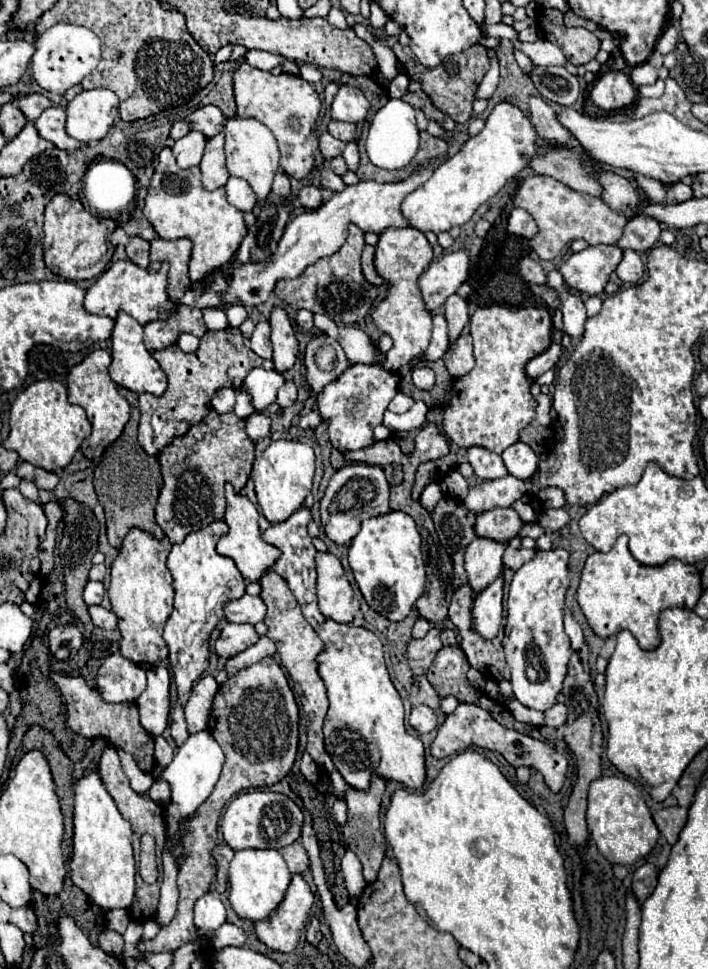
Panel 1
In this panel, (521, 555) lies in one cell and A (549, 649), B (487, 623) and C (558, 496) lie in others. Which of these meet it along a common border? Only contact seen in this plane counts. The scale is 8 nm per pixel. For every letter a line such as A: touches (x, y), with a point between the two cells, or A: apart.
A: touches (512, 580)
B: touches (502, 595)
C: apart

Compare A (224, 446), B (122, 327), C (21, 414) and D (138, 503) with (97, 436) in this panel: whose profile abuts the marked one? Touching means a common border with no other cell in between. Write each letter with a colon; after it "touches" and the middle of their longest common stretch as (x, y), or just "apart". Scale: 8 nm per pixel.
A: apart
B: touches (108, 369)
C: touches (84, 412)
D: touches (124, 425)

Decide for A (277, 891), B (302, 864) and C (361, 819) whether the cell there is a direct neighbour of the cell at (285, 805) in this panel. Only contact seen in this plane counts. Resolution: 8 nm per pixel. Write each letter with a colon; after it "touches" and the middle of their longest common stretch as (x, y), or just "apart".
A: touches (259, 849)
B: touches (289, 844)
C: apart

